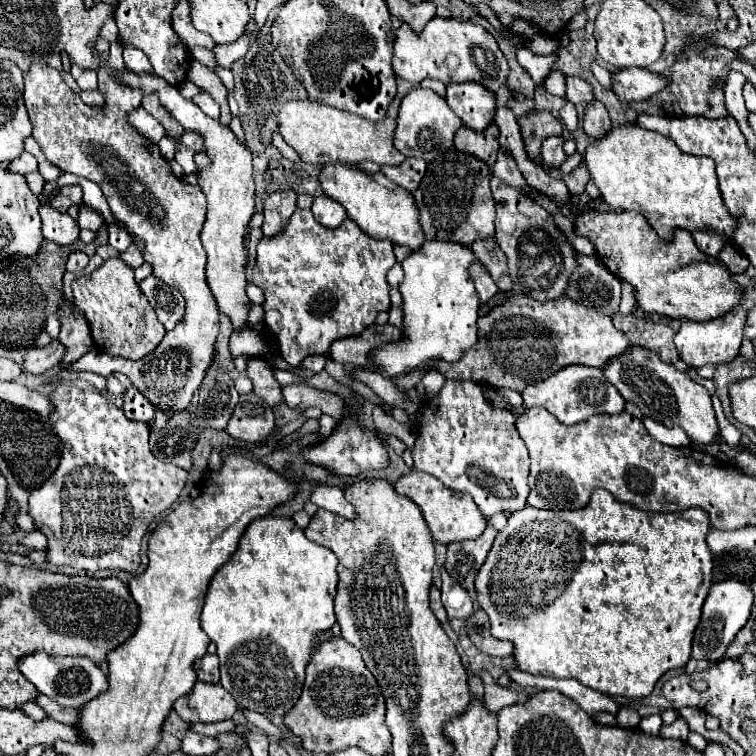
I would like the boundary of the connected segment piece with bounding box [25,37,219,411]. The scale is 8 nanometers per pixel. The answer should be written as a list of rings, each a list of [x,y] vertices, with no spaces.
[[[117,37],[109,43],[109,59],[99,75],[99,91],[105,99],[103,105],[85,105],[80,95],[65,85],[59,71],[51,65],[39,61],[29,67],[29,73],[25,75],[25,107],[33,125],[31,135],[55,167],[65,173],[81,175],[101,187],[113,217],[143,241],[139,251],[145,263],[153,267],[153,275],[165,283],[173,283],[187,305],[183,319],[147,357],[129,361],[93,349],[73,361],[67,371],[89,371],[103,377],[111,371],[121,371],[159,409],[175,407],[177,411],[183,411],[213,363],[215,341],[219,335],[219,309],[207,285],[207,255],[199,241],[199,231],[205,221],[205,195],[199,185],[189,185],[183,179],[177,179],[159,147],[129,123],[129,113],[141,107],[141,93],[117,85],[109,75],[113,69],[125,67],[121,57],[123,45]]]

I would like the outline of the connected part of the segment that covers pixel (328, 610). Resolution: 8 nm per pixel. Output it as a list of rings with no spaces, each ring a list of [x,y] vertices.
[[[265,515],[243,533],[231,561],[213,577],[201,627],[217,645],[221,685],[249,711],[285,715],[299,699],[305,667],[313,653],[313,635],[335,623],[333,597],[337,557],[309,541],[289,517]]]

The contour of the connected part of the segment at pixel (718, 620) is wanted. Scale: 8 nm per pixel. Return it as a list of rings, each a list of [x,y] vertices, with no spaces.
[[[729,579],[729,581],[721,581],[715,583],[709,591],[709,597],[705,599],[703,605],[703,615],[701,621],[695,629],[695,639],[693,639],[693,659],[707,659],[707,661],[719,661],[729,643],[735,639],[735,635],[739,633],[739,629],[743,629],[743,625],[749,619],[749,611],[753,605],[753,593],[747,585],[743,585],[741,581]]]

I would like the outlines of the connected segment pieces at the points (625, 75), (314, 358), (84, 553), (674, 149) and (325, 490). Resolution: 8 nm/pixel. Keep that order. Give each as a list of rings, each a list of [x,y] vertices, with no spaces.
[[[621,69],[615,71],[611,77],[613,85],[611,91],[617,95],[619,101],[643,101],[653,93],[661,91],[665,85],[665,77],[659,73],[649,73],[647,69]]]
[[[311,355],[311,357],[305,357],[301,365],[303,365],[305,369],[313,371],[313,373],[319,373],[319,371],[325,367],[325,361],[327,361],[325,355]]]
[[[59,383],[51,391],[49,401],[53,405],[49,421],[63,441],[63,455],[53,475],[29,495],[29,513],[49,539],[49,563],[91,573],[103,569],[135,573],[141,565],[141,539],[153,519],[177,501],[187,483],[187,471],[177,465],[161,465],[159,459],[151,457],[147,445],[149,423],[129,419],[95,387],[79,389]]]
[[[623,123],[603,139],[593,141],[585,151],[583,163],[611,209],[633,209],[649,217],[653,229],[665,239],[671,237],[675,227],[695,231],[707,225],[719,235],[733,235],[735,221],[723,205],[713,159],[687,155],[669,137],[647,131],[637,123]]]
[[[315,481],[311,485],[313,485],[311,495],[309,495],[311,503],[315,503],[321,509],[339,513],[341,517],[355,517],[353,505],[349,505],[349,501],[345,501],[343,491],[339,487],[333,487],[333,485],[327,485],[327,483],[319,483],[319,481]]]

